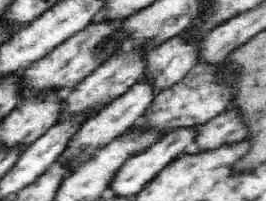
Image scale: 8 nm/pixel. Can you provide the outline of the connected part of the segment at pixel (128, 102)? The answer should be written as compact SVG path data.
M142 79L138 83L134 83L124 94L117 96L97 113L84 119L76 132L69 136L66 146L60 154L57 154L55 162L60 164L68 174L73 173L78 166L88 162L103 146L112 142L116 137L123 136L151 103L154 95L155 91L145 83L145 80Z

